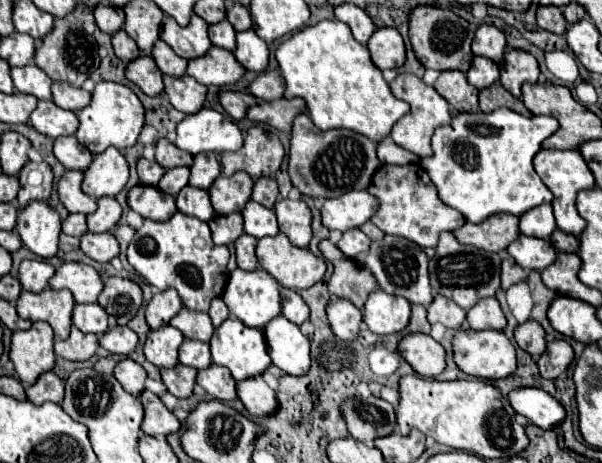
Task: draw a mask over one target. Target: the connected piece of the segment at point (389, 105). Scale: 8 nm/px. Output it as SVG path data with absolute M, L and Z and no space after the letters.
M322 20L294 32L278 46L276 60L286 82L284 96L302 98L320 130L348 128L380 142L410 110L390 92L382 72L372 64L368 48L356 42L350 28L340 20Z

